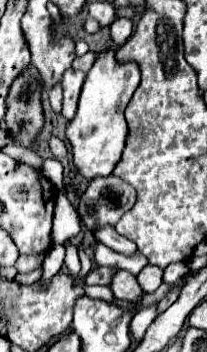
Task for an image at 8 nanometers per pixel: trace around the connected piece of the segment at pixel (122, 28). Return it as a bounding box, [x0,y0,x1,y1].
[110,17,132,43]

